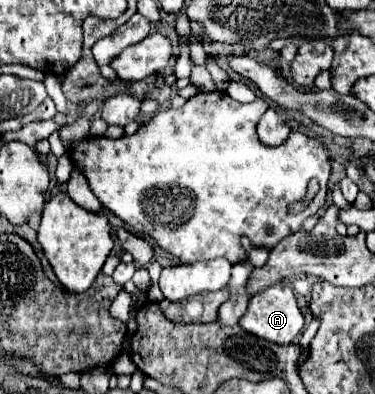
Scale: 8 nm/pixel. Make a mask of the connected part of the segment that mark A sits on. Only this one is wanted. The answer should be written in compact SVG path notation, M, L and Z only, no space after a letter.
M277 283L277 285L269 287L269 289L253 295L251 301L249 301L247 313L245 313L245 315L241 317L241 321L239 321L239 325L241 325L247 333L251 333L251 335L255 335L255 337L261 337L261 339L265 339L265 341L273 341L273 343L277 343L277 345L295 343L297 335L299 335L301 329L303 329L303 323L305 323L305 321L303 321L303 315L301 315L299 307L297 307L295 295L293 295L293 291L291 291L291 287L289 287L287 283Z

